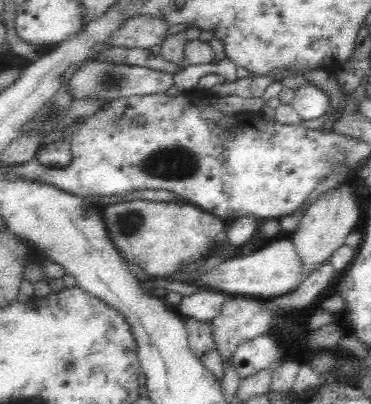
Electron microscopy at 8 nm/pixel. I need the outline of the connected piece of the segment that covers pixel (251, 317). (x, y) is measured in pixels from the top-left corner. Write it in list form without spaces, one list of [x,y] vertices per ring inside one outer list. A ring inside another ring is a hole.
[[[227,294],[219,314],[210,321],[219,354],[227,362],[239,344],[255,336],[267,335],[275,315],[263,306],[262,299]]]

